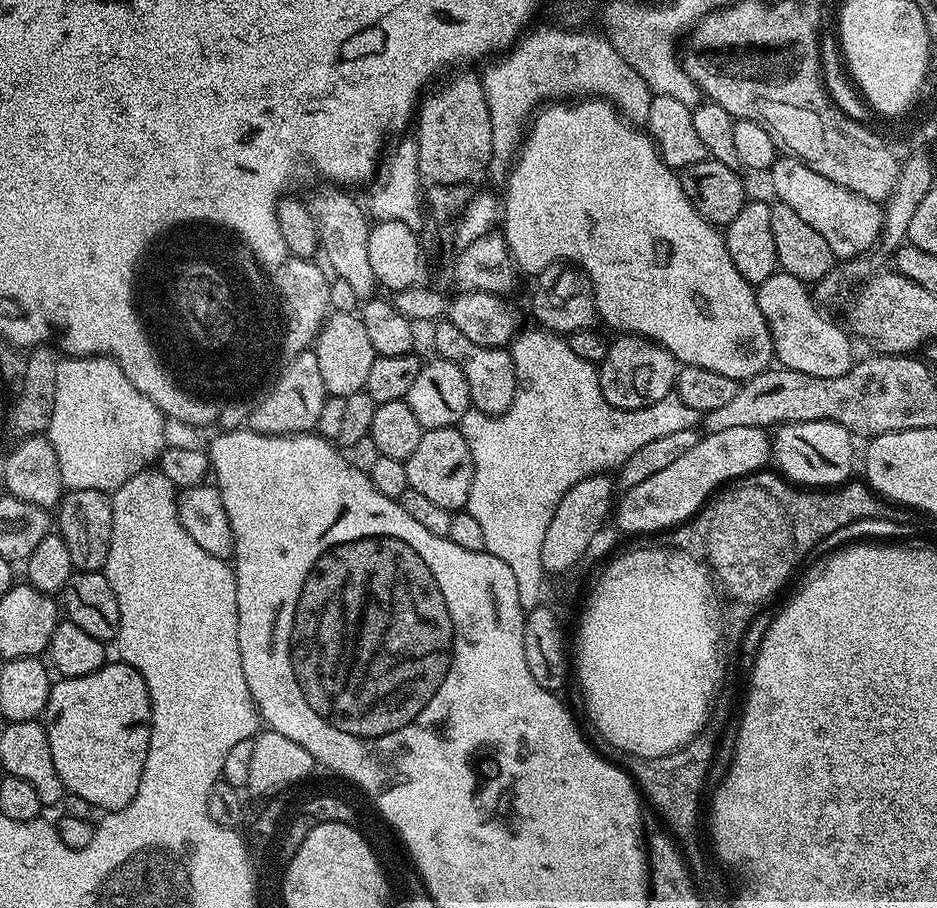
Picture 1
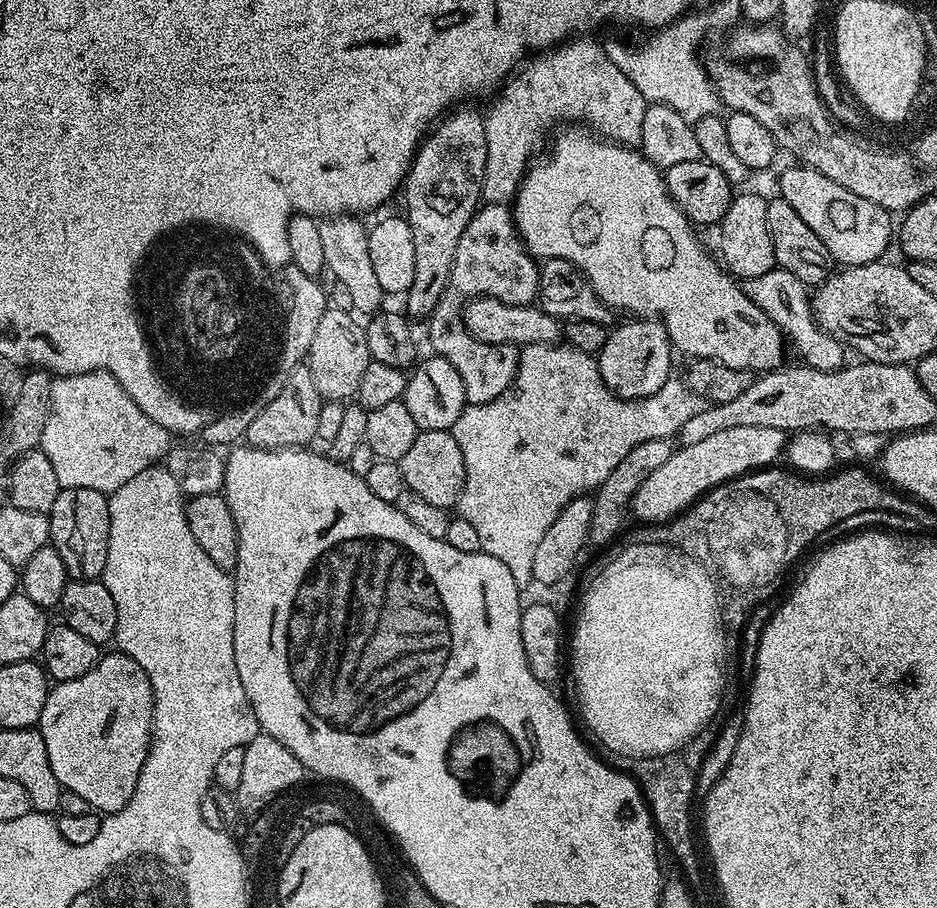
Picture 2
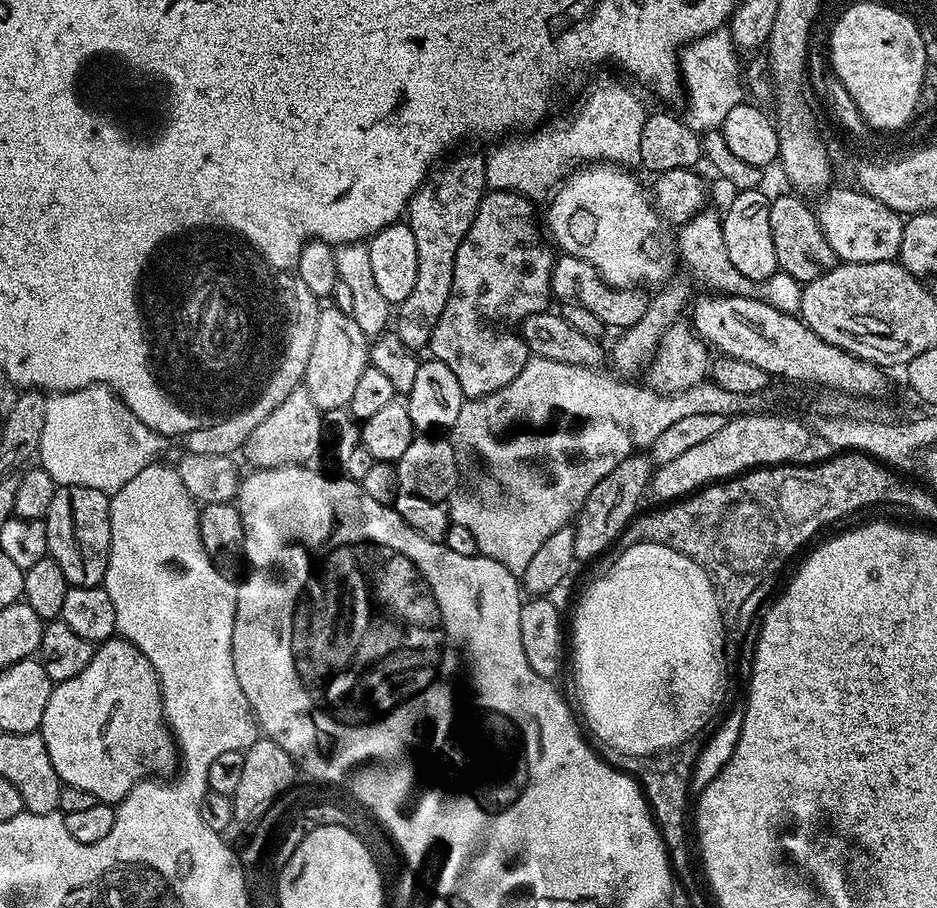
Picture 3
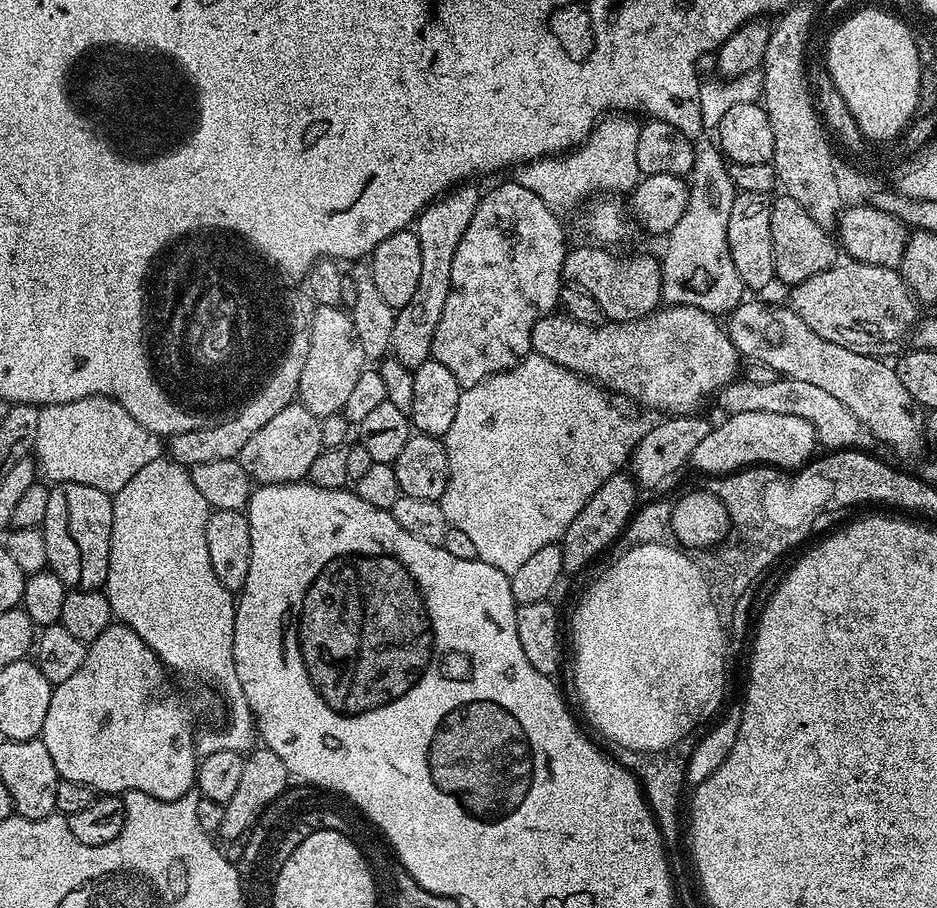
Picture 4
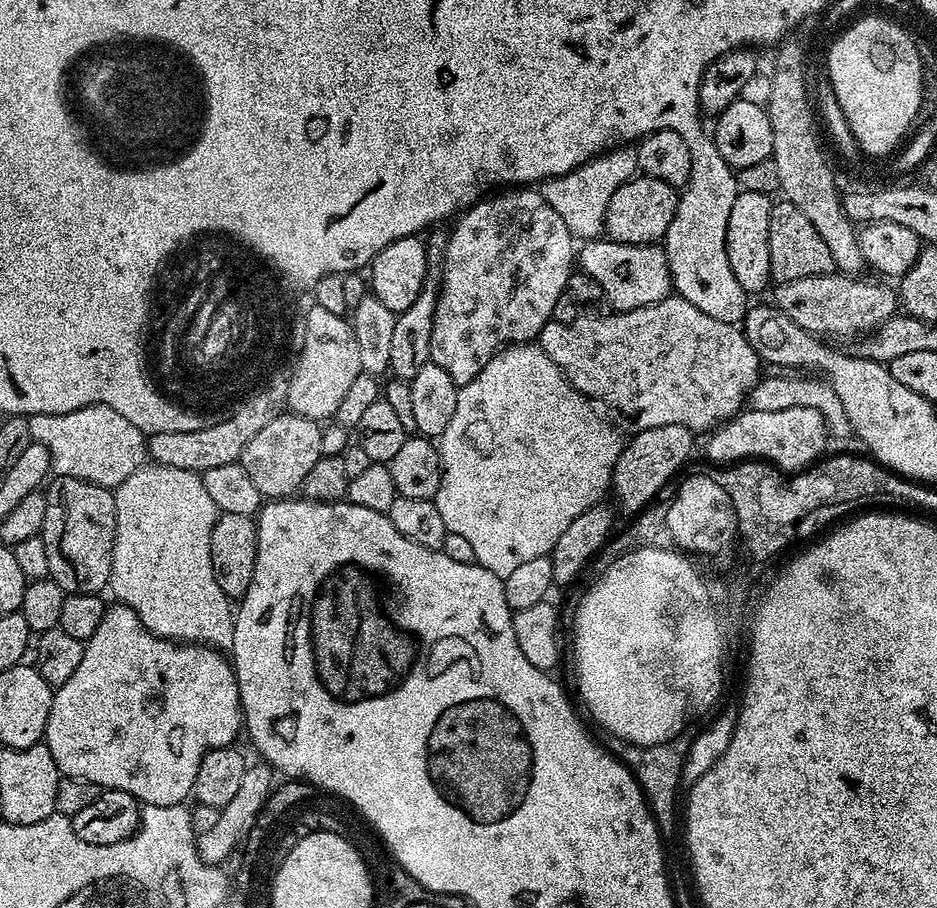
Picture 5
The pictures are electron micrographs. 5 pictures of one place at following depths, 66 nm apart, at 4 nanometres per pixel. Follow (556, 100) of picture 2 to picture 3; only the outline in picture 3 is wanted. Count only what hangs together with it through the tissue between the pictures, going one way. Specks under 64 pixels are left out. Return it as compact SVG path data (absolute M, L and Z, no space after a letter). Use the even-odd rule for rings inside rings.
M600 80L585 94L569 120L554 120L527 134L512 134L496 142L501 144L494 145L484 156L488 188L518 192L539 202L551 197L564 179L581 166L599 162L635 169L642 158L642 126L648 115L643 102L626 85Z

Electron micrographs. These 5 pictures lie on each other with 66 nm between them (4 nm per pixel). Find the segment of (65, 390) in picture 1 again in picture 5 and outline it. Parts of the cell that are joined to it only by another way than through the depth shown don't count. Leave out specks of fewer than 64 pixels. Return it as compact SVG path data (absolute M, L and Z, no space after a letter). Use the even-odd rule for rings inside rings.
M95 404L66 414L38 414L28 417L28 425L33 441L50 450L52 472L60 478L69 476L115 490L146 460L145 433L110 406Z

